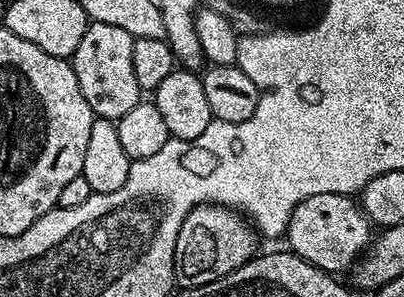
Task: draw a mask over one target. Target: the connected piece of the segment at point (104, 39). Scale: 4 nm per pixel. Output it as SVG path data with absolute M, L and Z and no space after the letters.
M90 22L87 33L83 33L83 41L79 41L79 49L71 56L75 81L79 81L79 90L87 97L87 105L91 105L96 118L116 121L142 102L143 92L132 68L133 40L131 33L116 25Z

